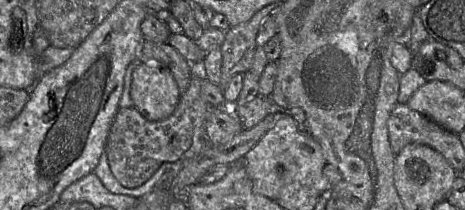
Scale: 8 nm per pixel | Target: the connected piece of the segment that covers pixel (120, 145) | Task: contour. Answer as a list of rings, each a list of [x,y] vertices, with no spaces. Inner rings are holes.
[[[194,73],[189,87],[181,94],[173,113],[164,120],[149,121],[132,106],[119,108],[110,127],[105,151],[111,172],[126,188],[137,188],[148,181],[163,163],[177,162],[191,147],[196,131],[204,128],[207,103],[202,97],[202,75]]]

